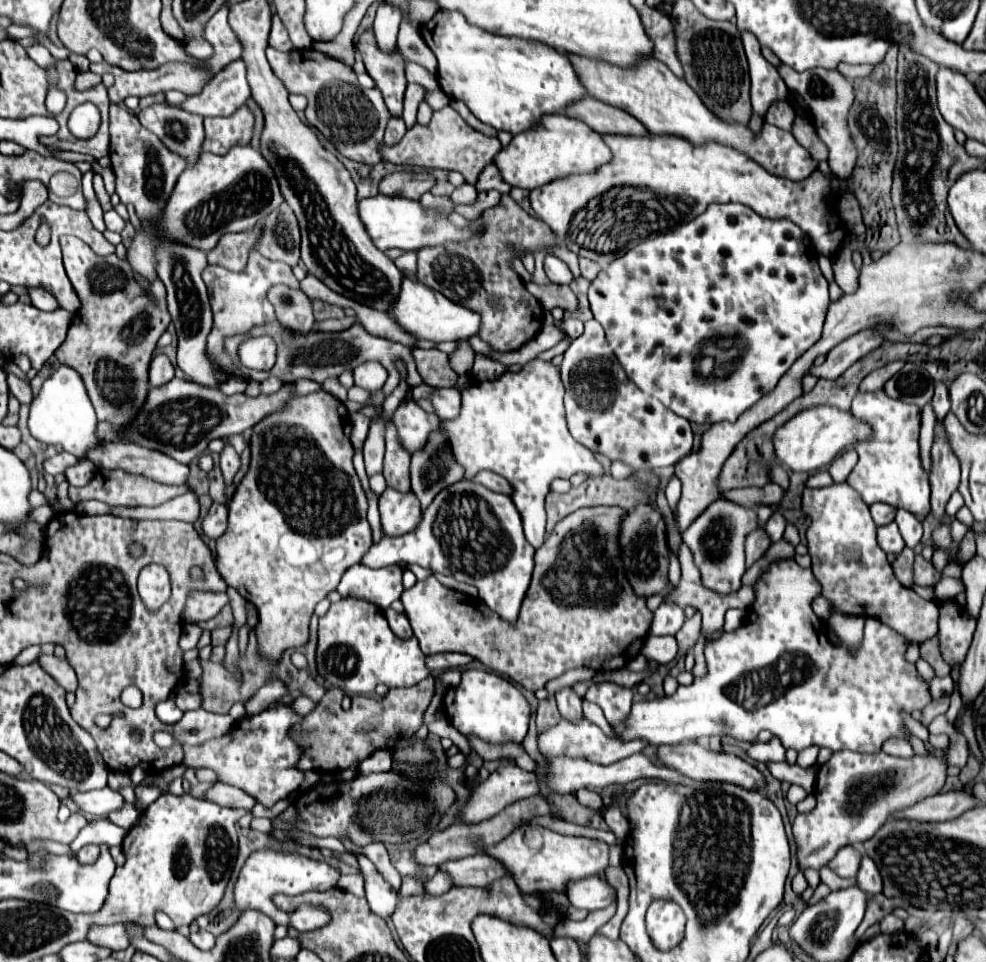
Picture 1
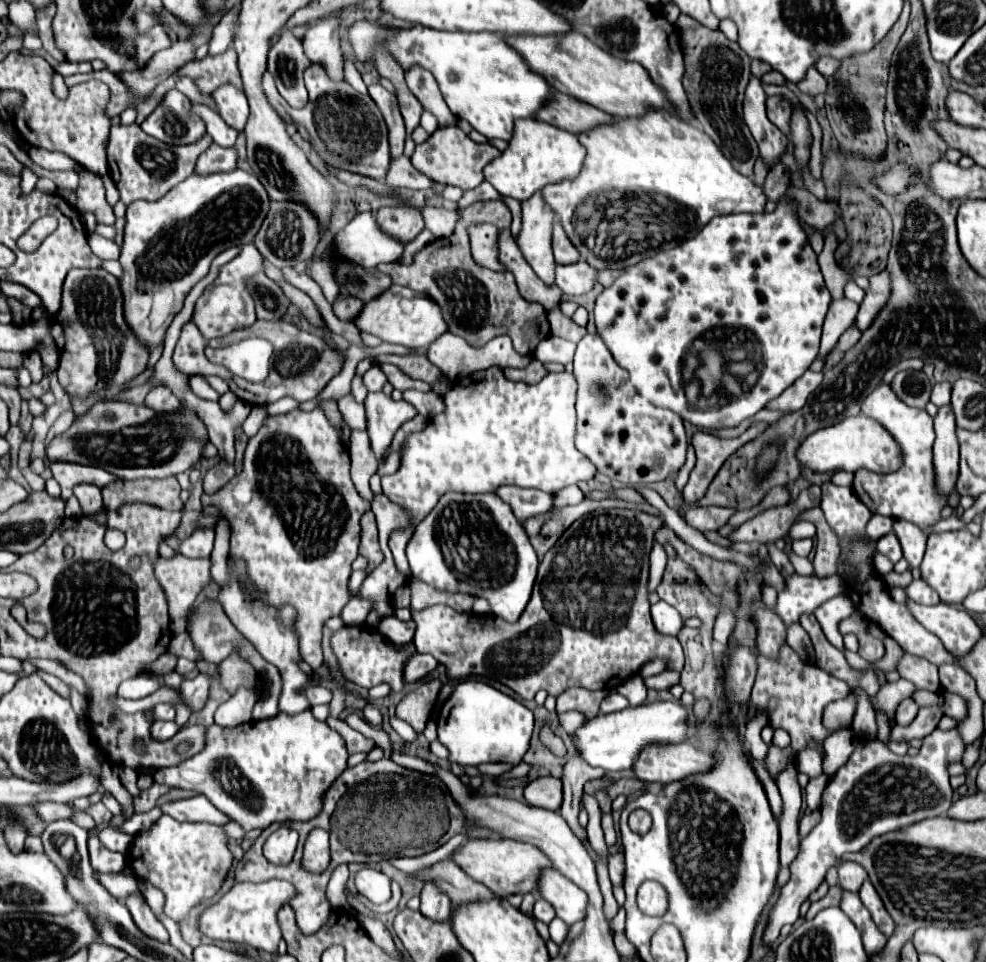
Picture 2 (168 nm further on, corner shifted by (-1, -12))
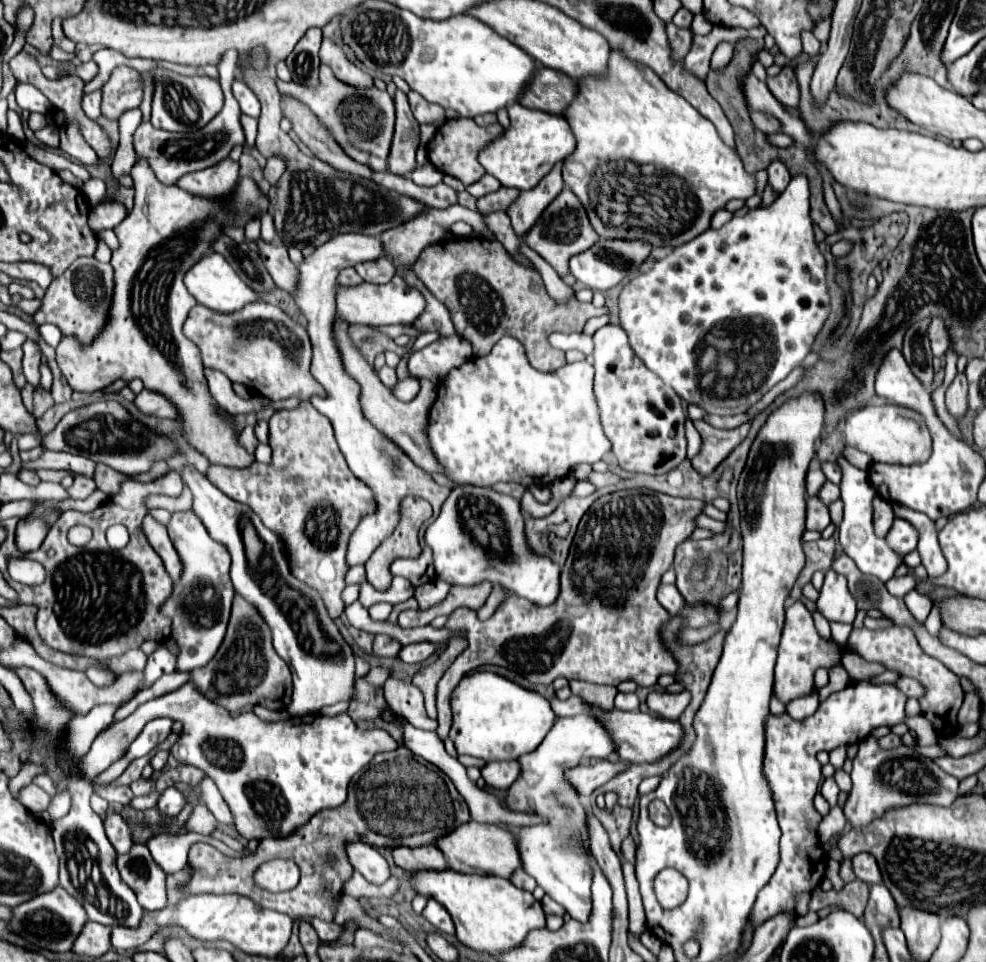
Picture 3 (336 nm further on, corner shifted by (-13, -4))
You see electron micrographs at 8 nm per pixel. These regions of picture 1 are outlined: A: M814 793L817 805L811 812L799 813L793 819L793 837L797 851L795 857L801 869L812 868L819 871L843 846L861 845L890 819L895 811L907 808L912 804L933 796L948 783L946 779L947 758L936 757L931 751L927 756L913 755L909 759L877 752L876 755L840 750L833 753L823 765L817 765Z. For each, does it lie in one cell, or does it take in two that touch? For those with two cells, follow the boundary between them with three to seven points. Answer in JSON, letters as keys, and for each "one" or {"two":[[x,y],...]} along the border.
{"A":"one"}

